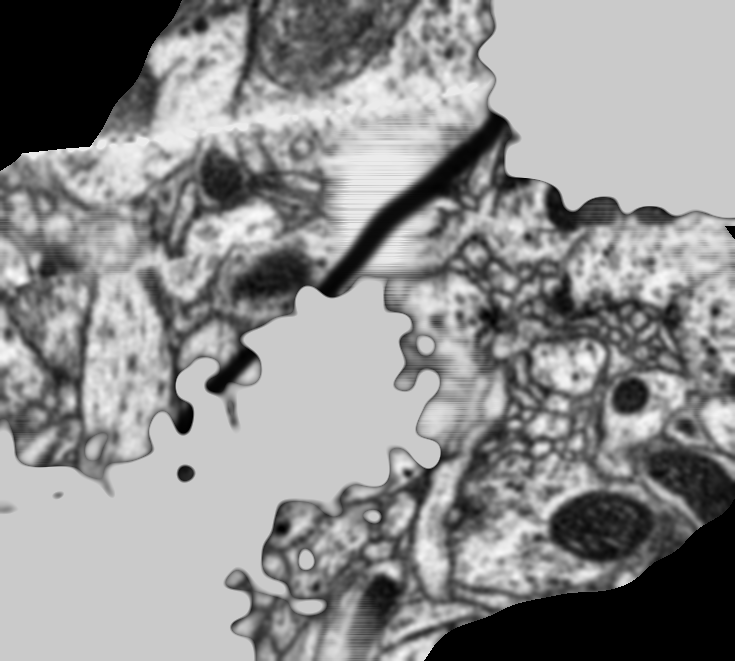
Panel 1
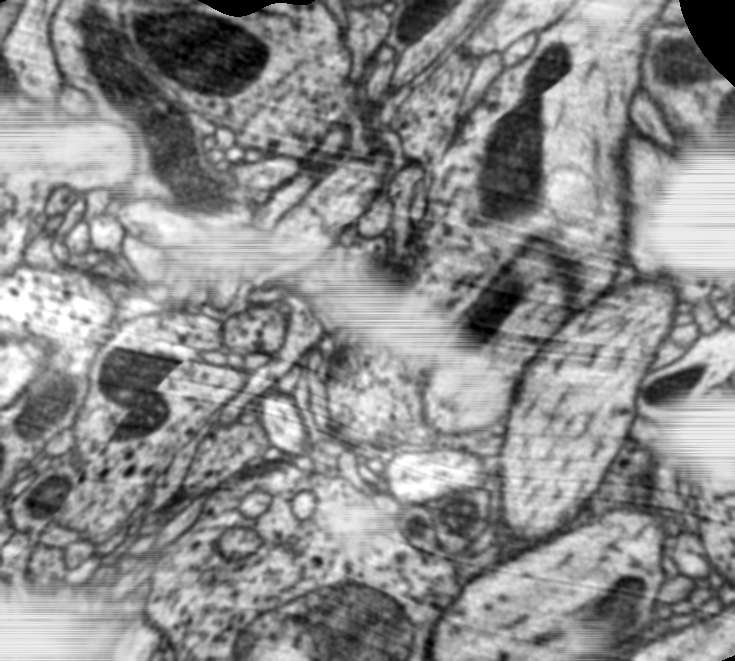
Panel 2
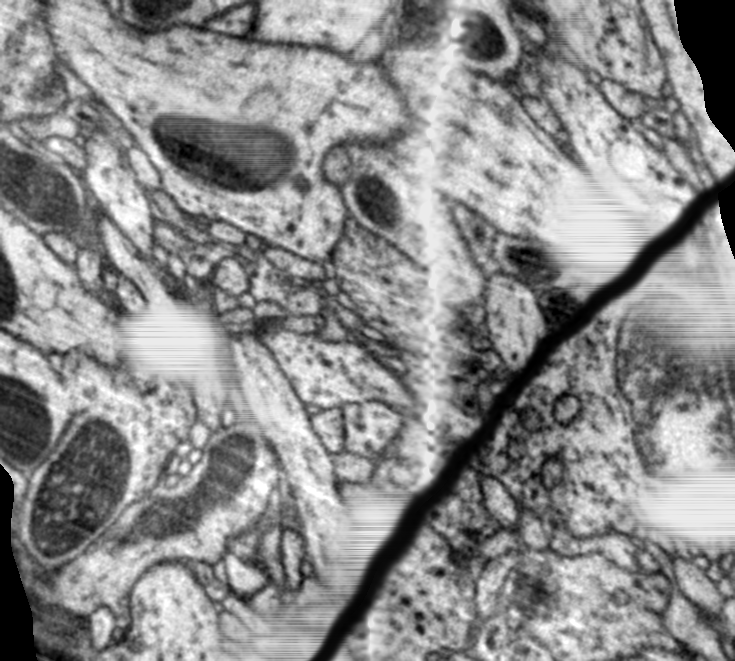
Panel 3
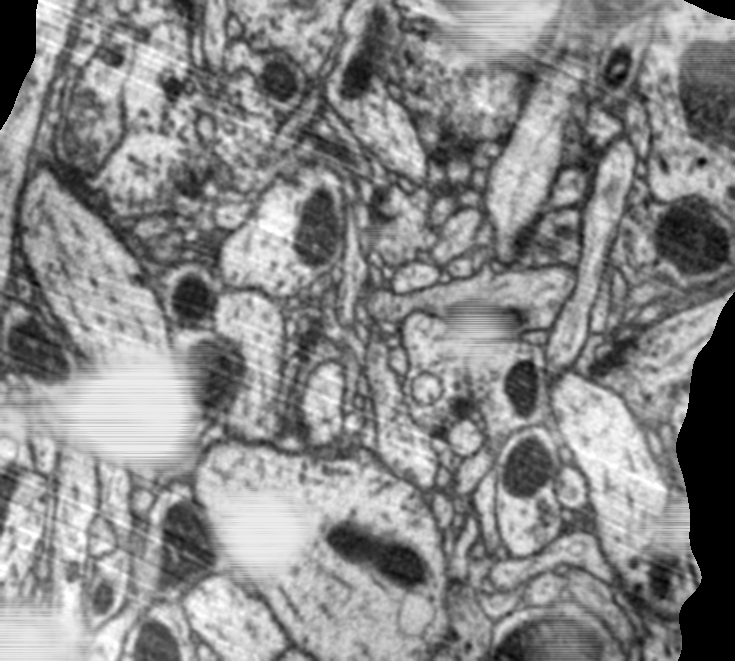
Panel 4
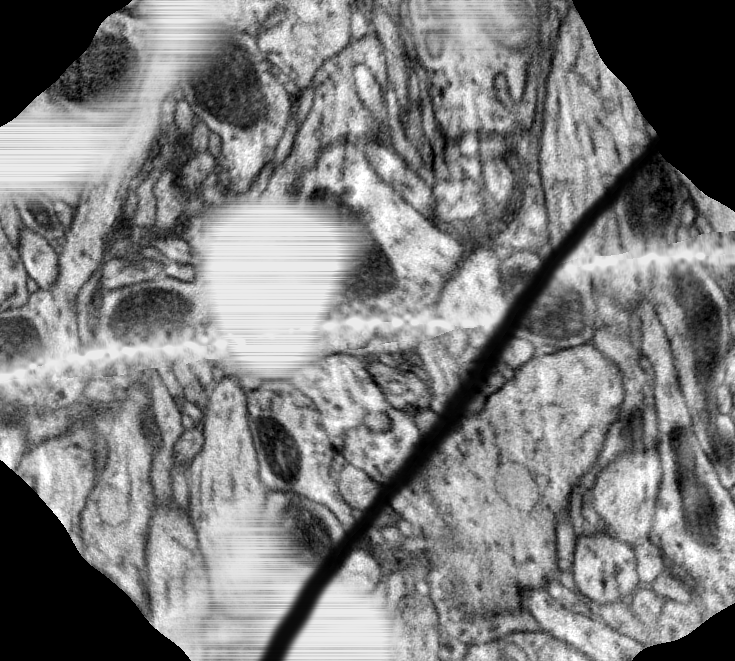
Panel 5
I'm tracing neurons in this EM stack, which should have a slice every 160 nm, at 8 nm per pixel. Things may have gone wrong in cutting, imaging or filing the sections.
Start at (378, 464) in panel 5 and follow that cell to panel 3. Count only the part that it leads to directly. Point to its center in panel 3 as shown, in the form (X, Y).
(323, 373)

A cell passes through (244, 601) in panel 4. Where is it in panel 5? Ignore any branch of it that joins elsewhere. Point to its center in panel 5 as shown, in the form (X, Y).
(624, 495)

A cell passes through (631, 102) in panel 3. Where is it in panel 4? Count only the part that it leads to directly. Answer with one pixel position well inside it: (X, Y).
(44, 448)

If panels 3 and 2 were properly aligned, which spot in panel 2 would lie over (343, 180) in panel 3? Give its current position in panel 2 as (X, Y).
(491, 308)

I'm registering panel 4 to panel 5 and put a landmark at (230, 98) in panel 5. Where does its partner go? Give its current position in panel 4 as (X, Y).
(374, 56)

